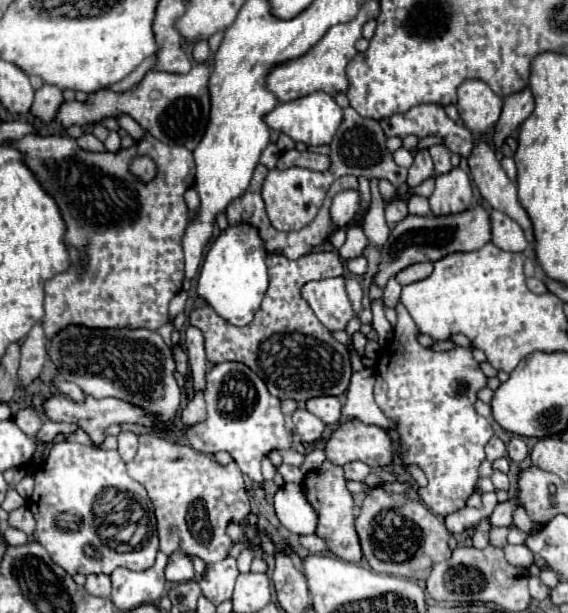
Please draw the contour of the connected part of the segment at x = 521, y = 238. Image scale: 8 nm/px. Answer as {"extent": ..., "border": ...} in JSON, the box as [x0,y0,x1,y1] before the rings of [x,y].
{"extent":[491,210,527,252],"border":[[[499,210],[491,212],[491,234],[493,234],[491,242],[501,250],[523,252],[527,248],[527,238],[523,228]]]}

